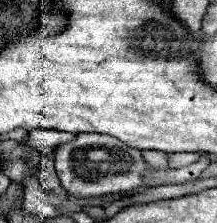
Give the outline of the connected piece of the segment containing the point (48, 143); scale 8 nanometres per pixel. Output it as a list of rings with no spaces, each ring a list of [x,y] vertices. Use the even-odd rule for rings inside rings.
[[[35,130],[27,134],[27,144],[37,150],[45,150],[45,154],[53,154],[61,144],[73,140],[71,132],[57,132],[57,130]]]

